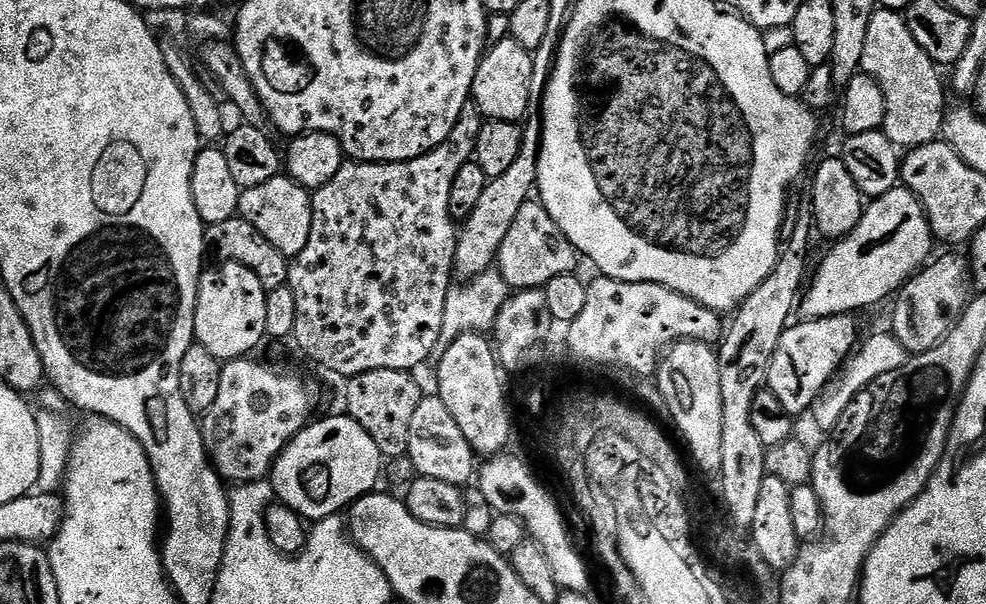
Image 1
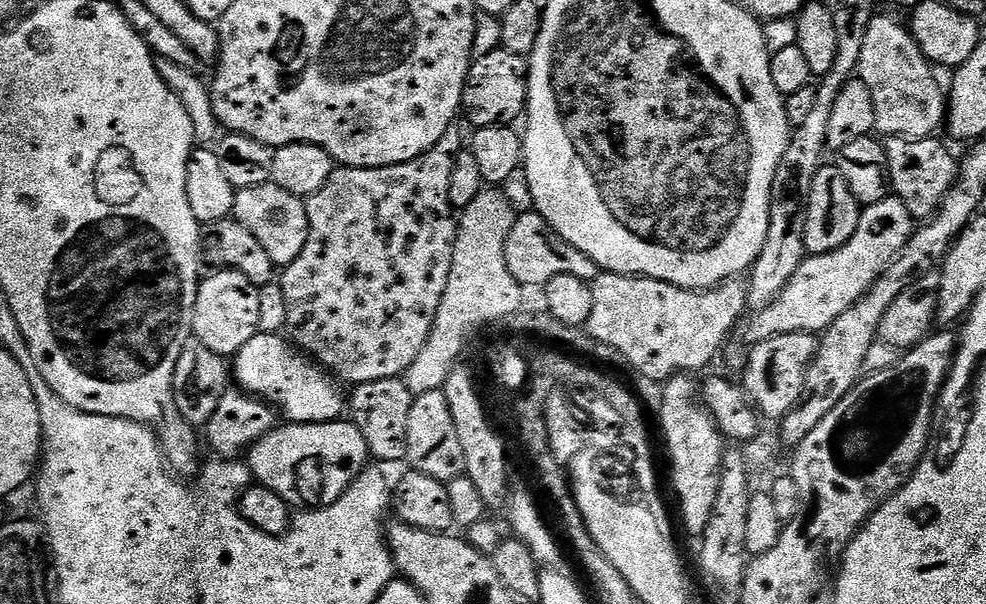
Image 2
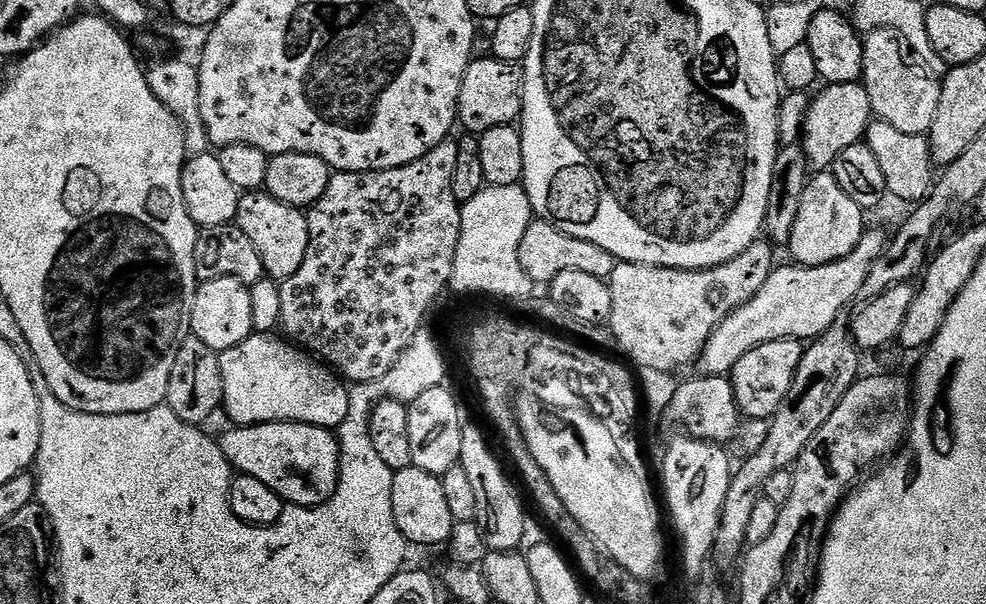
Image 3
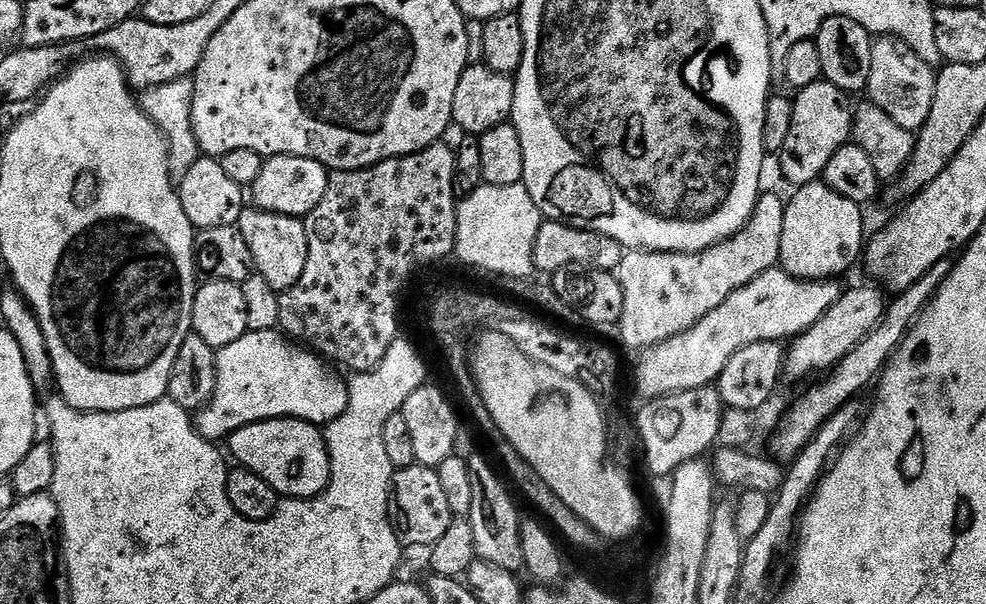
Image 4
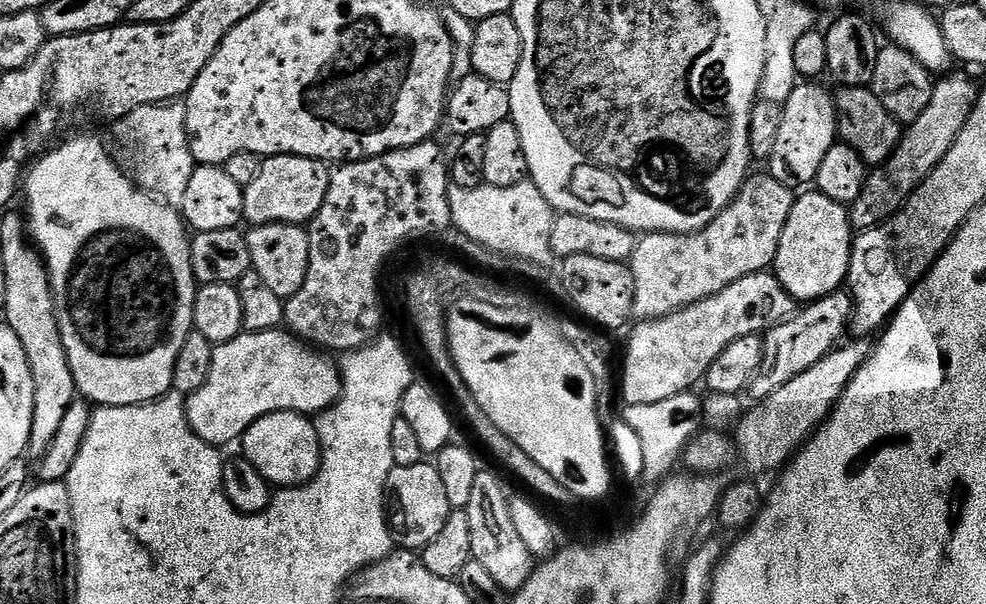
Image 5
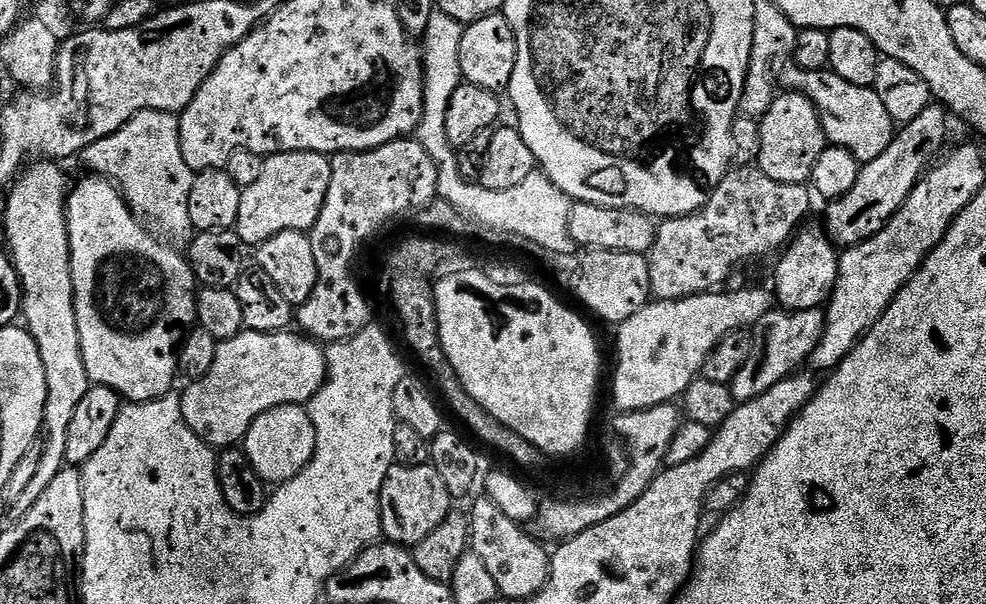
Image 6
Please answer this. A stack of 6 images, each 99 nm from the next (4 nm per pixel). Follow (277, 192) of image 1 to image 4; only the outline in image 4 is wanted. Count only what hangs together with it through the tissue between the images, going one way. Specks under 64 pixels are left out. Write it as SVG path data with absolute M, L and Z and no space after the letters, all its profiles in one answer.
M248 206L240 215L238 227L242 238L246 238L246 246L250 246L255 275L266 278L267 284L274 286L276 292L290 290L290 286L302 278L302 270L306 270L308 243L301 217L263 212L258 207Z

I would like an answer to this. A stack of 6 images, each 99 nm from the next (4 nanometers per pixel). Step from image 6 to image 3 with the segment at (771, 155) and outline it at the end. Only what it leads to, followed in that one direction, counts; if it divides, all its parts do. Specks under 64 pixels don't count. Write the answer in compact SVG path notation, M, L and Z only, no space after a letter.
M842 82L824 86L817 96L811 97L804 119L802 147L809 169L831 169L834 158L838 158L838 154L842 154L846 146L854 146L867 137L868 125L873 123L873 120L870 94L866 94L863 83Z

